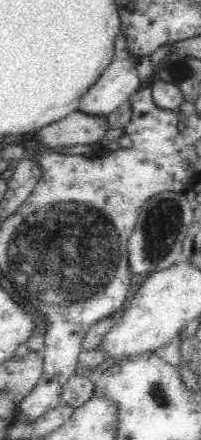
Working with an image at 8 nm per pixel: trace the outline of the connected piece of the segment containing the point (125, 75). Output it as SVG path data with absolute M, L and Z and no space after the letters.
M130 54L120 60L114 59L99 80L83 94L77 109L101 117L119 109L139 89L137 64L138 60Z

